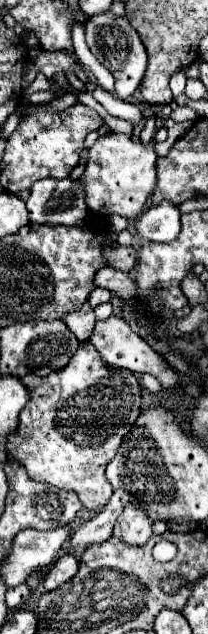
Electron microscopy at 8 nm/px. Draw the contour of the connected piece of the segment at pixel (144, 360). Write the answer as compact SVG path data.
M110 316L110 318L106 318L106 320L98 320L96 326L94 326L94 334L92 334L86 342L92 344L92 346L98 350L98 354L102 356L102 360L108 362L108 364L114 366L114 368L126 368L126 370L130 370L130 372L134 372L134 374L144 374L144 372L148 372L148 374L156 376L164 388L170 388L170 386L176 386L176 384L178 384L178 378L176 378L176 374L168 368L168 364L166 364L166 362L150 348L150 344L148 344L146 340L142 340L142 338L126 324L126 320L120 318L120 316Z

